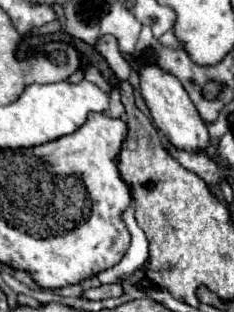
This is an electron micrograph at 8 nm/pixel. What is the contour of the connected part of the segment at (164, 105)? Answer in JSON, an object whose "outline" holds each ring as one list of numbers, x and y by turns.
{"outline":[[157,65,141,67,139,75,141,75,141,95,143,95,143,99,151,111,151,117,153,117,157,129,163,131,163,135,181,151,195,153,195,151,207,149,211,145,207,125,199,117,193,101,189,99,187,91,179,83,179,79,171,77,171,73,167,73,165,69,161,69]]}

